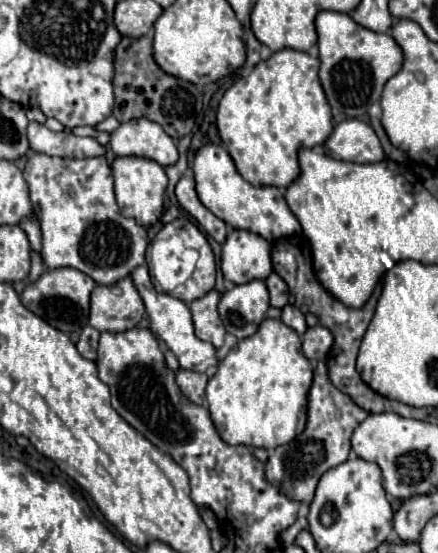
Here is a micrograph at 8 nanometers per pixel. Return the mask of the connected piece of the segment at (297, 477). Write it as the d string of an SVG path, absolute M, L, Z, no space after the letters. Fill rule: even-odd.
M319 361L313 375L313 385L309 389L307 397L307 425L299 437L295 437L291 443L279 445L269 453L269 459L265 463L265 477L269 483L277 483L279 493L293 501L311 503L315 487L325 471L331 467L337 467L347 461L351 451L351 433L355 427L367 417L367 413L357 407L349 395L341 393L327 377L327 365L325 361ZM349 407L351 407L351 421L349 421Z

